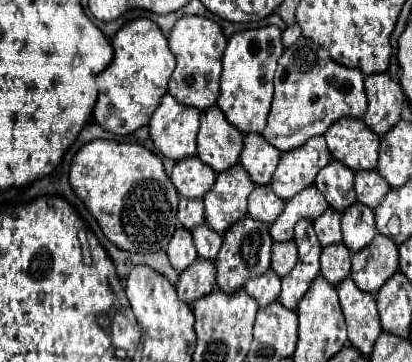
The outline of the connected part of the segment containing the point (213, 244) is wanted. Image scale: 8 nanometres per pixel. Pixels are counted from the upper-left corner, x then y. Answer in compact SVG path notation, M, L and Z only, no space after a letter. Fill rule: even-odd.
M206 223L200 227L192 229L192 237L194 237L194 245L198 249L198 255L202 259L210 259L214 261L218 255L218 249L222 245L222 235L218 235L216 231L212 231Z

